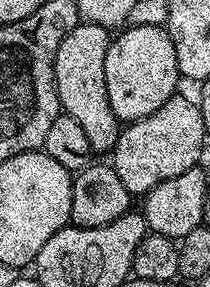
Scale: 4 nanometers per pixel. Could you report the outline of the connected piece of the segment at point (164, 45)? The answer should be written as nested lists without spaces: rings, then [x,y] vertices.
[[[128,26],[112,38],[105,53],[105,85],[109,89],[109,105],[113,105],[113,113],[124,124],[157,113],[180,90],[179,83],[177,53],[163,27]]]

